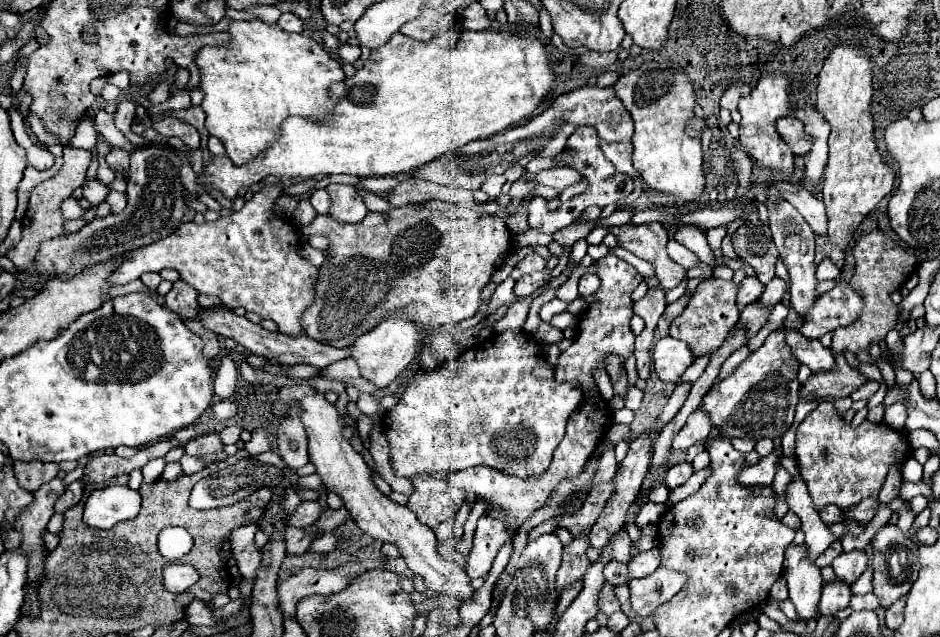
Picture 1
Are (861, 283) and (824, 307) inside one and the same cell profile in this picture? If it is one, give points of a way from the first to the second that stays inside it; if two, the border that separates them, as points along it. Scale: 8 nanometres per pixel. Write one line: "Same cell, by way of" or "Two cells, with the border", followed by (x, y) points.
Two cells, with the border (833, 332), (838, 327), (845, 327), (847, 324), (856, 321), (864, 306), (864, 300), (850, 287), (849, 283)

